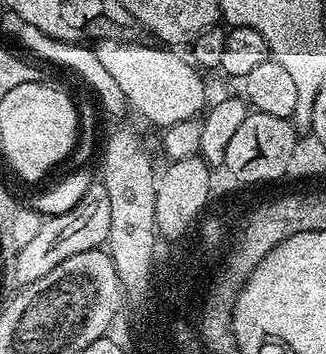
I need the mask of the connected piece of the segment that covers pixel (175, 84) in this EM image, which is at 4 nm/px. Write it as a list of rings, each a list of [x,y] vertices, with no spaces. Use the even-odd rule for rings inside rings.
[[[124,38],[103,39],[96,44],[95,50],[99,61],[103,61],[103,69],[115,77],[115,85],[125,95],[126,104],[130,108],[134,107],[143,118],[149,123],[154,123],[157,129],[164,129],[182,123],[188,119],[196,119],[206,110],[205,103],[205,83],[201,80],[202,72],[188,58],[176,55],[176,50],[165,45],[154,45],[149,43],[125,43]]]

